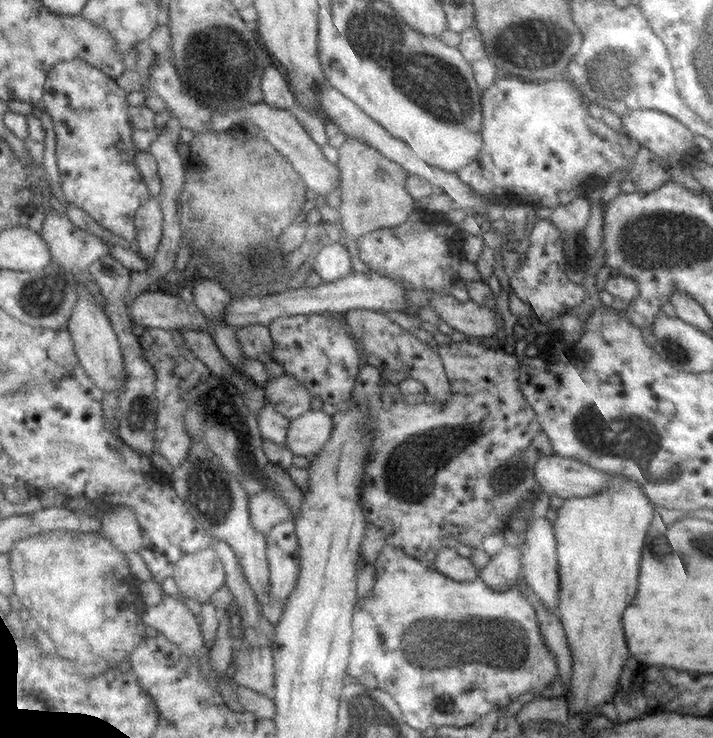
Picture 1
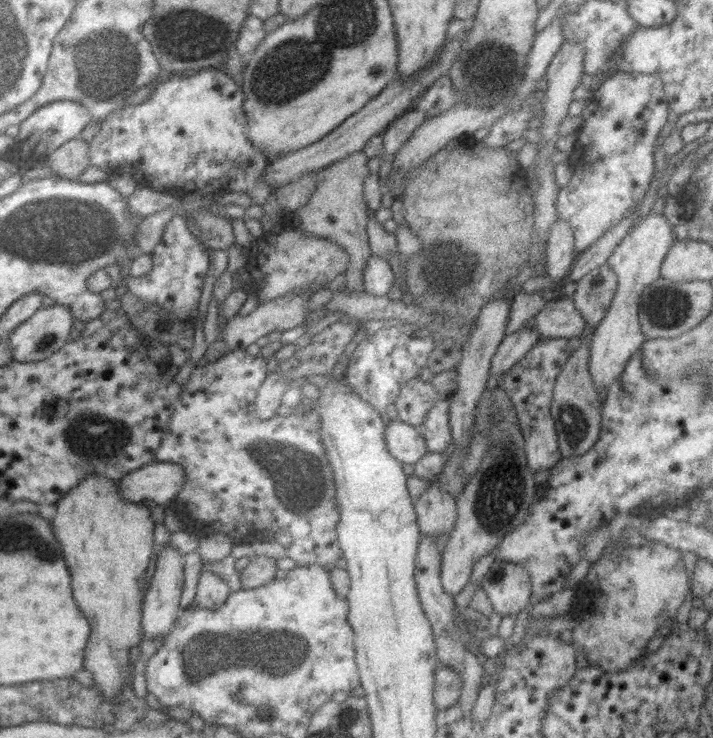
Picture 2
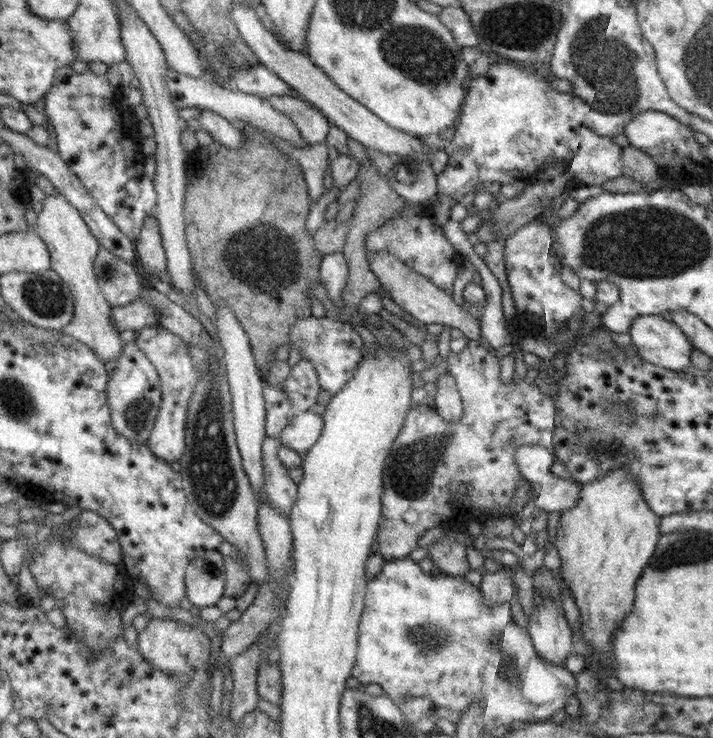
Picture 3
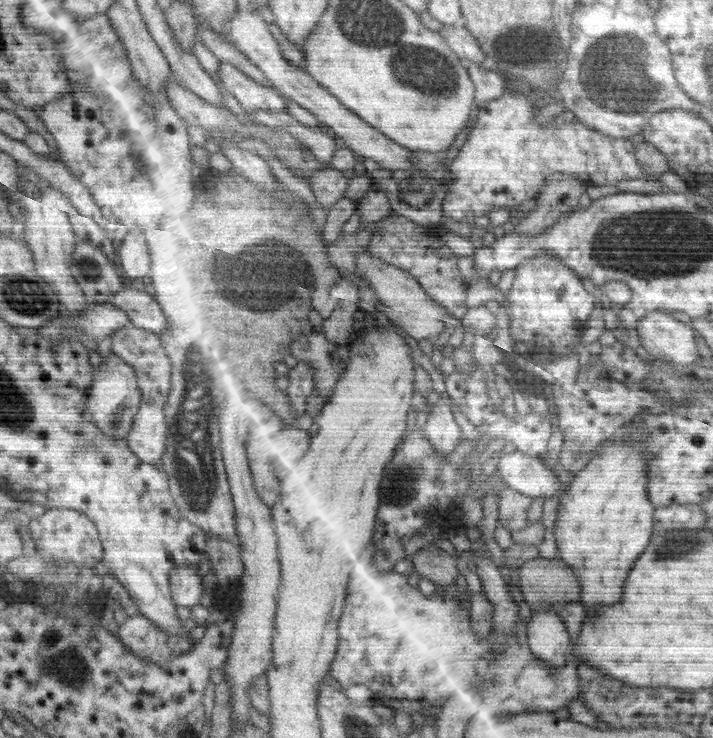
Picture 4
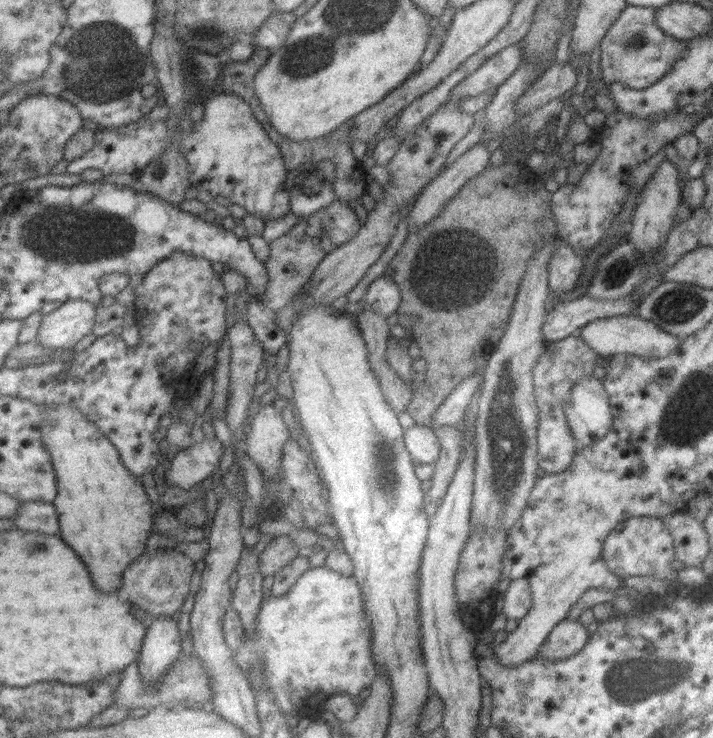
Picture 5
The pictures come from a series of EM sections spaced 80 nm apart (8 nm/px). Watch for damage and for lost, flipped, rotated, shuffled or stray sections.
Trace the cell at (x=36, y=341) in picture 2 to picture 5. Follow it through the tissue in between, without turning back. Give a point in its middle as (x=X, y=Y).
(x=61, y=328)

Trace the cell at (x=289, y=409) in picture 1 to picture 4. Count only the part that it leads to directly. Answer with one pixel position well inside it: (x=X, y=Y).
(x=301, y=383)

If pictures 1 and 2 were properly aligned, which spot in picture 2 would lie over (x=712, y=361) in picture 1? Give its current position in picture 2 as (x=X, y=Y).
(x=6, y=351)

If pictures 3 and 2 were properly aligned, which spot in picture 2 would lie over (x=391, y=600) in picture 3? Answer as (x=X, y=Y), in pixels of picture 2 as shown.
(x=323, y=611)

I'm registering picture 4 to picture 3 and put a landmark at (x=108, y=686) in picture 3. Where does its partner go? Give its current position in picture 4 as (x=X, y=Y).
(x=93, y=687)

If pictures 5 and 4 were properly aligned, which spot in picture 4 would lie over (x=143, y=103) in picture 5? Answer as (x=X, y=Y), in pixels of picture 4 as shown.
(x=582, y=113)

